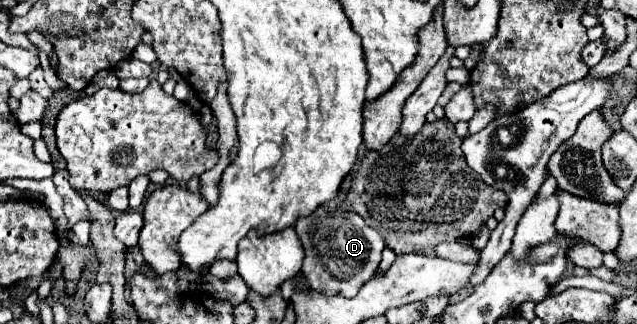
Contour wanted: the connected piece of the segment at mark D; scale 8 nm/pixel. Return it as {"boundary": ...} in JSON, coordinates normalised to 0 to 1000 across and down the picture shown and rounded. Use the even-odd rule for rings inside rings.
{"boundary":[[[510,627],[482,670],[469,670],[463,713],[476,750],[476,849],[495,898],[510,910],[560,910],[567,873],[582,861],[598,806],[604,738],[567,676],[567,664],[538,651],[526,627]]]}

